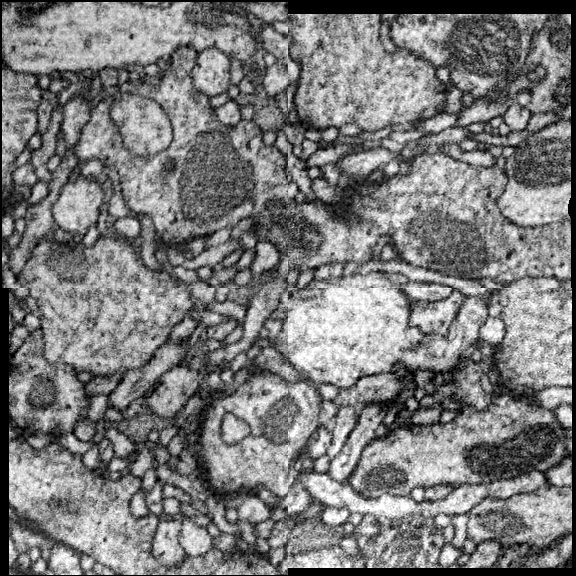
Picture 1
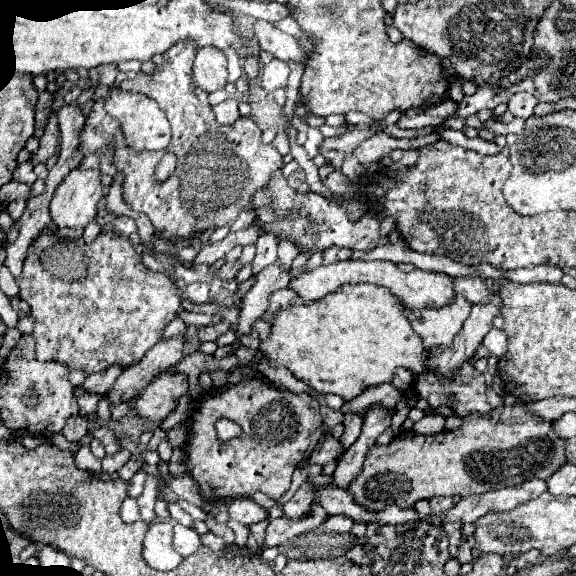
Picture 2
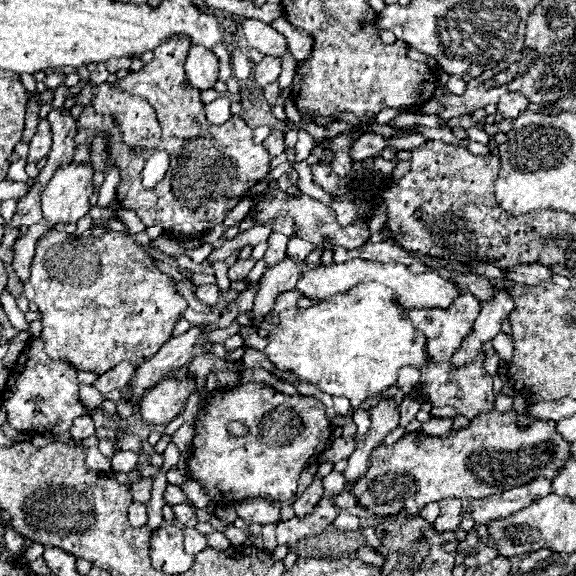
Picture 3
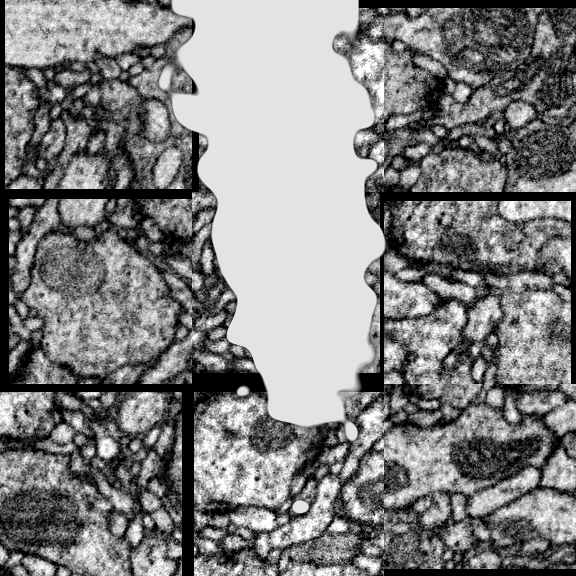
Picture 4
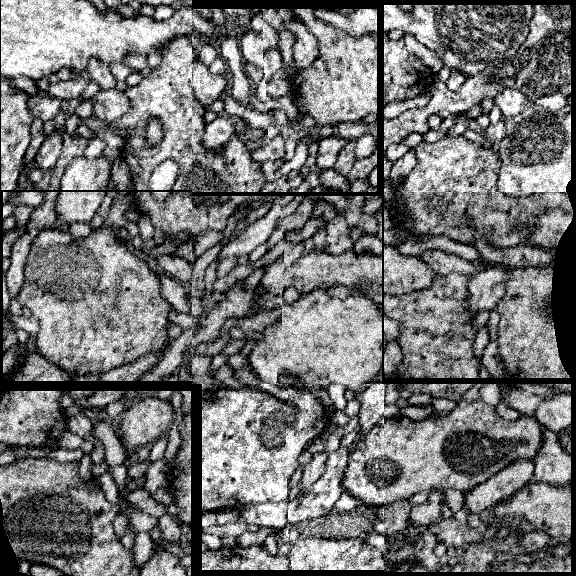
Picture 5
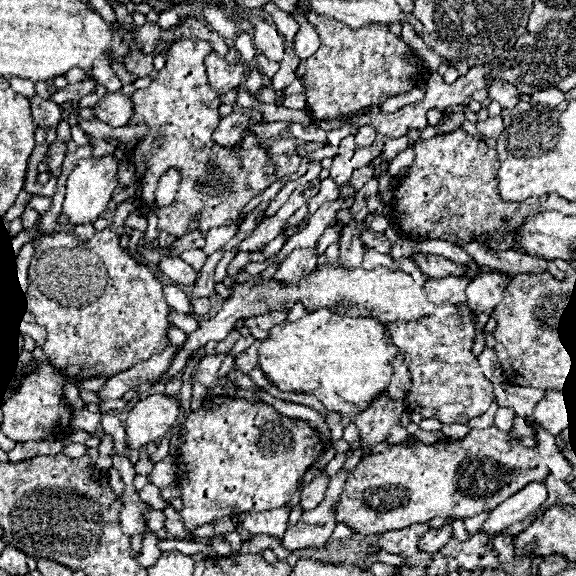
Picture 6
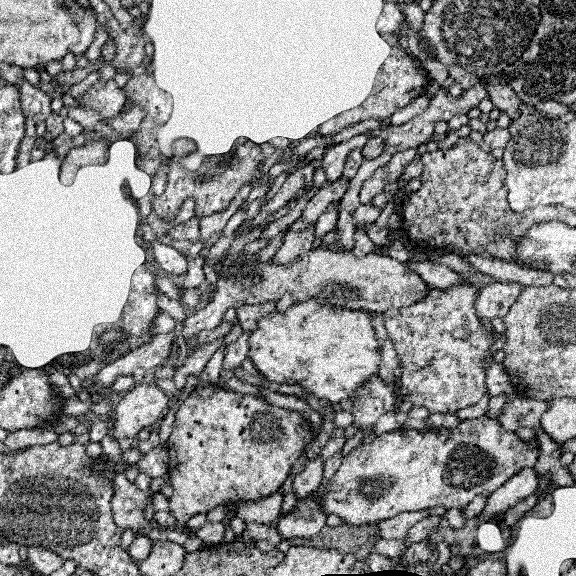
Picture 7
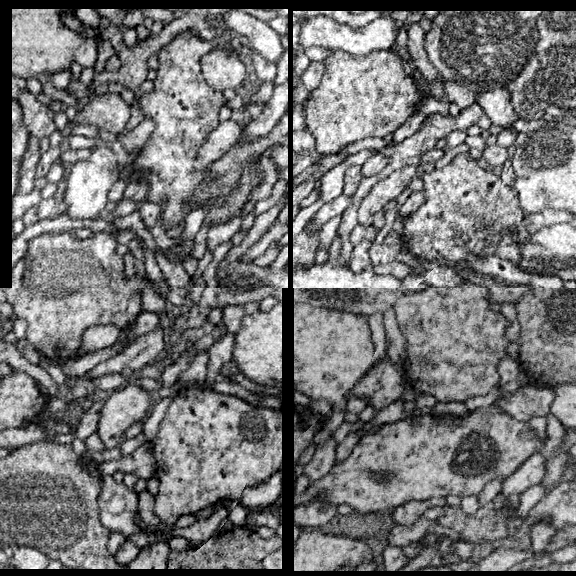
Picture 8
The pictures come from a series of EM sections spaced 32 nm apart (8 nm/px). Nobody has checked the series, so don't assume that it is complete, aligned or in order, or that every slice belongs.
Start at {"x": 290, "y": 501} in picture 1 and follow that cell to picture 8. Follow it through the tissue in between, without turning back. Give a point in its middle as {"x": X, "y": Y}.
{"x": 324, "y": 460}

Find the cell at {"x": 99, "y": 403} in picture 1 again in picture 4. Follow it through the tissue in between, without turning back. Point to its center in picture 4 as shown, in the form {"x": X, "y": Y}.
{"x": 67, "y": 402}

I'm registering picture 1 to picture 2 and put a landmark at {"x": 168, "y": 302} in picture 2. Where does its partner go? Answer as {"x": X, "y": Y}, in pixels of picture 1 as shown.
{"x": 176, "y": 301}

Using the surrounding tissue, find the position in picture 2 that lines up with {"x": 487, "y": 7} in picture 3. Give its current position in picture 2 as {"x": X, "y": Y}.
{"x": 495, "y": 8}

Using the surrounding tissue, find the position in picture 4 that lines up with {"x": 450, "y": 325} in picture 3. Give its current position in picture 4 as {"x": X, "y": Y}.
{"x": 437, "y": 333}

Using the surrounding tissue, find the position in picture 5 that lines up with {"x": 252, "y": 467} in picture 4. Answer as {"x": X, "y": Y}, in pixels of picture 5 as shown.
{"x": 261, "y": 463}

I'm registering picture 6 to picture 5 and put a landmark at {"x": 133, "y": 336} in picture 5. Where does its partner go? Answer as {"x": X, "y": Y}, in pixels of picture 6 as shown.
{"x": 137, "y": 340}

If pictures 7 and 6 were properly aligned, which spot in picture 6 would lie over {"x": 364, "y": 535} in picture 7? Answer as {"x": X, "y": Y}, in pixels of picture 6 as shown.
{"x": 371, "y": 546}

